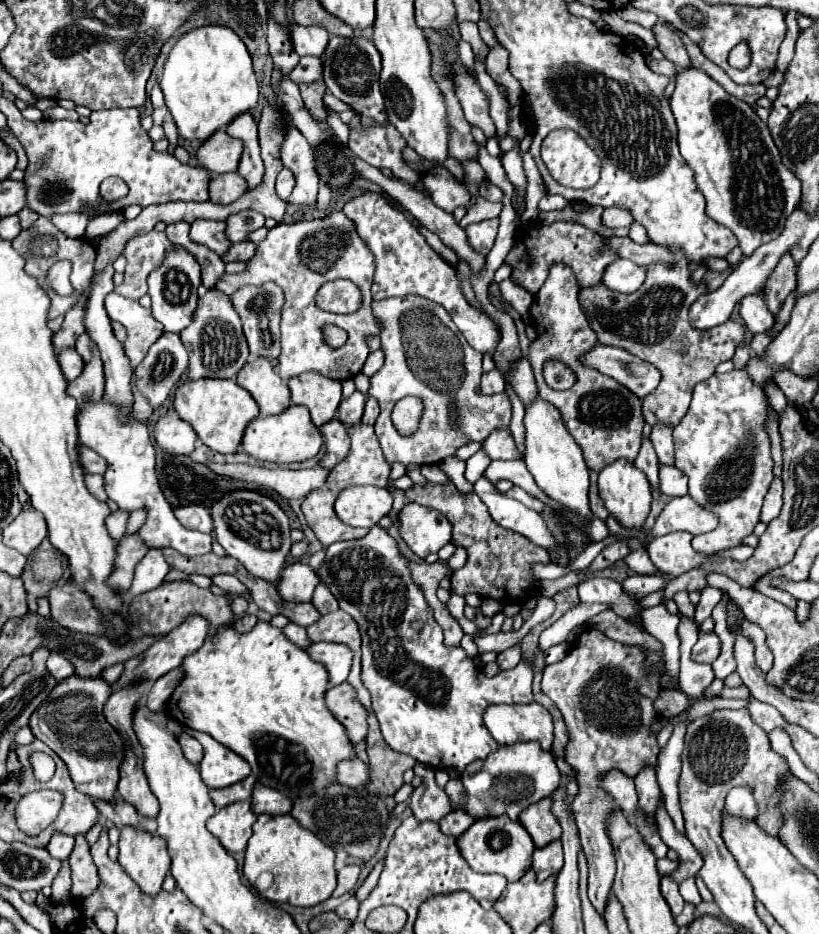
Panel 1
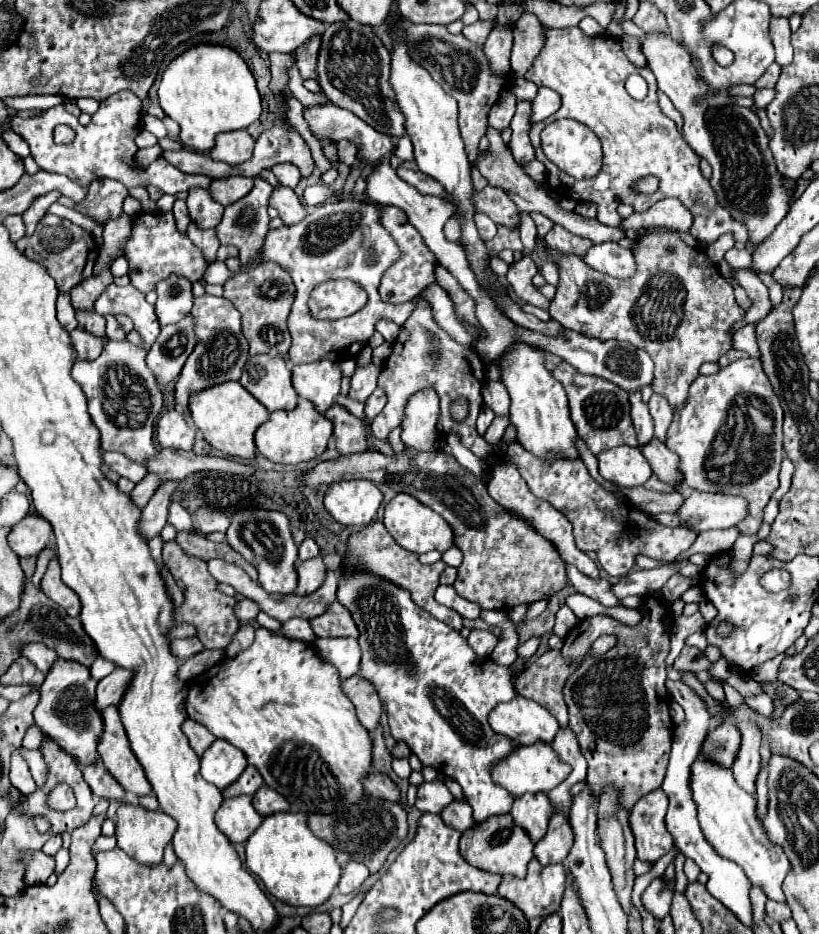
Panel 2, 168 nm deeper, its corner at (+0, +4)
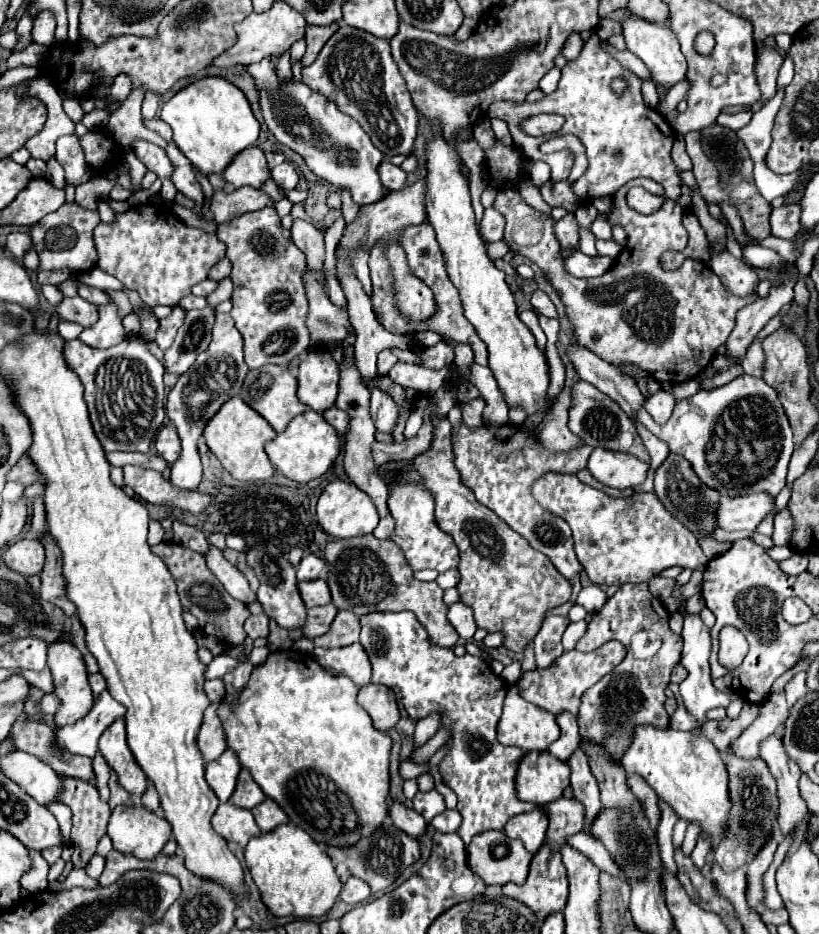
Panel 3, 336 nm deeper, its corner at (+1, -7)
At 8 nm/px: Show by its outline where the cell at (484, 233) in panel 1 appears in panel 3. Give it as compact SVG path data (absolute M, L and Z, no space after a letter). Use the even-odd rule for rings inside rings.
M493 206L485 208L485 216L481 222L481 234L489 242L497 242L503 238L503 228L505 228L505 218L501 218L501 212L497 212Z

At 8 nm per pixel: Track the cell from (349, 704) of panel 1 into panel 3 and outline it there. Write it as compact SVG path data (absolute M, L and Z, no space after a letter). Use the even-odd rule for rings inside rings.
M367 684L359 690L359 704L369 712L373 726L381 732L389 732L399 722L399 704L395 692L381 684Z

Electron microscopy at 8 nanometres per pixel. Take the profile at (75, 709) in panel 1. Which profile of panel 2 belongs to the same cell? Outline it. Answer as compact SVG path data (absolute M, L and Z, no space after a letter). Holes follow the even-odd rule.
M58 659L40 685L40 703L34 709L36 727L48 735L64 753L72 755L78 765L90 765L90 761L98 759L98 741L104 729L104 721L94 705L96 685L98 681L90 677L88 667L76 661Z

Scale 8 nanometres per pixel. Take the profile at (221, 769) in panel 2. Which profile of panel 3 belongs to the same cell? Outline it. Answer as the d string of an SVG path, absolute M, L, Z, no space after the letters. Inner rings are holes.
M227 748L217 760L207 762L205 780L217 794L219 802L229 802L233 788L237 784L239 770L241 770L241 766L237 762L237 754L231 748Z

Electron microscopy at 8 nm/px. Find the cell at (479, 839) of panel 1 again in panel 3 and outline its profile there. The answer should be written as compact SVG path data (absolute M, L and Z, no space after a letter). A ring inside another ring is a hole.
M493 830L477 834L471 840L471 844L467 846L469 868L475 874L479 874L487 886L505 886L509 882L523 884L527 880L531 858L533 858L533 854L529 850L525 850L521 840L509 840L503 832L493 832Z

